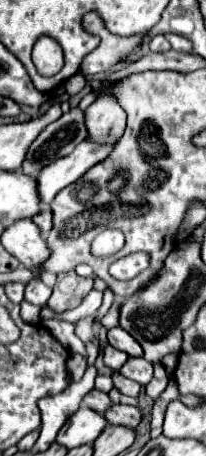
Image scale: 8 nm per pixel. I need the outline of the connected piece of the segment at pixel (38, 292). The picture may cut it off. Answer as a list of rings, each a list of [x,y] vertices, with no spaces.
[[[31,279],[27,285],[25,285],[25,299],[29,303],[35,303],[35,305],[43,305],[47,303],[51,295],[51,287],[47,287],[41,279]]]

